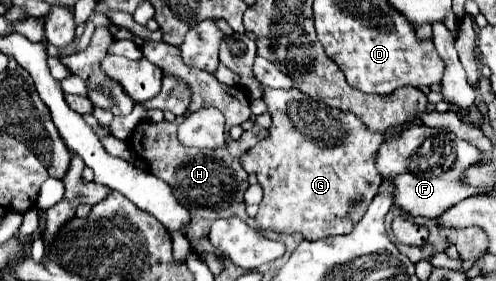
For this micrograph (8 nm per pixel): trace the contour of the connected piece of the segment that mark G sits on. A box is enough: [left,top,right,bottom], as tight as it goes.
[242,85,384,241]

